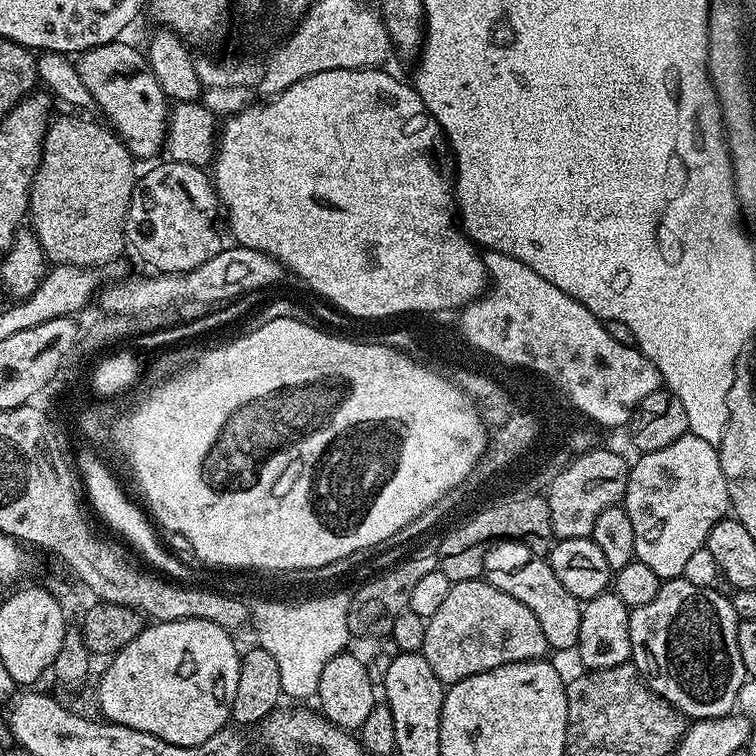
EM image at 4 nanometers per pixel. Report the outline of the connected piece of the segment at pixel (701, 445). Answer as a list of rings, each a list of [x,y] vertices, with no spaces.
[[[691,434],[678,438],[678,442],[670,442],[670,446],[662,446],[662,450],[654,450],[653,452],[645,452],[639,457],[637,464],[633,463],[628,470],[628,485],[624,491],[624,499],[622,507],[630,518],[630,526],[634,526],[634,550],[636,551],[635,559],[646,562],[646,566],[650,566],[650,570],[654,570],[654,574],[658,574],[661,581],[674,580],[685,575],[684,572],[688,568],[688,563],[696,556],[696,551],[703,549],[708,542],[710,530],[714,530],[714,526],[718,521],[725,519],[729,515],[730,505],[728,502],[728,491],[726,490],[726,477],[722,474],[722,462],[720,461],[720,453],[717,445],[706,442],[706,438],[698,438]]]

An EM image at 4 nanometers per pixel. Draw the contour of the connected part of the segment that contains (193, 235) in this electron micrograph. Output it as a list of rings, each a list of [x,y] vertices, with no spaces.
[[[168,158],[165,159],[165,164],[153,163],[148,173],[141,175],[136,181],[136,188],[132,192],[132,198],[130,200],[130,206],[128,207],[128,213],[126,214],[126,222],[124,223],[124,234],[127,243],[149,264],[149,269],[156,272],[189,272],[194,270],[198,266],[202,266],[202,262],[210,262],[210,258],[214,258],[214,254],[218,254],[222,247],[222,241],[220,241],[220,232],[216,229],[216,208],[218,212],[218,197],[216,195],[216,185],[213,177],[209,175],[205,169],[198,166],[190,166],[186,162],[178,162],[177,160]]]

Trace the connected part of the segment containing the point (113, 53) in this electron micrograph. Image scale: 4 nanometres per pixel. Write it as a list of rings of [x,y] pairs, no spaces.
[[[123,39],[111,40],[109,44],[88,48],[79,53],[75,65],[86,90],[90,90],[93,103],[104,111],[103,119],[128,147],[128,153],[137,161],[151,161],[156,158],[151,156],[162,152],[166,144],[170,101],[162,86],[158,86],[147,55],[134,45],[124,43]]]

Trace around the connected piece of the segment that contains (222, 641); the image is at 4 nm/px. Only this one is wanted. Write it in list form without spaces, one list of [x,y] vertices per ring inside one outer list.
[[[198,618],[189,620],[175,620],[174,622],[152,622],[140,631],[138,638],[134,638],[120,652],[115,653],[107,661],[108,669],[100,676],[100,685],[96,688],[96,704],[100,707],[99,714],[105,721],[118,723],[122,726],[130,726],[133,730],[142,730],[162,738],[165,742],[173,743],[175,746],[201,746],[202,742],[211,738],[218,731],[229,727],[232,720],[232,707],[234,706],[234,690],[238,690],[238,670],[240,669],[241,649],[236,649],[232,641],[233,633],[227,628],[218,626],[214,622],[206,622]]]

